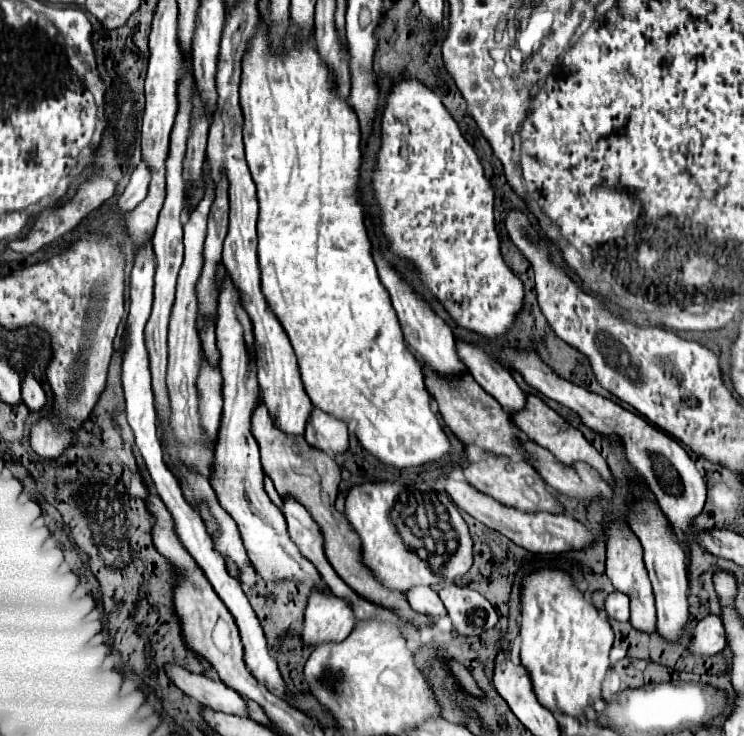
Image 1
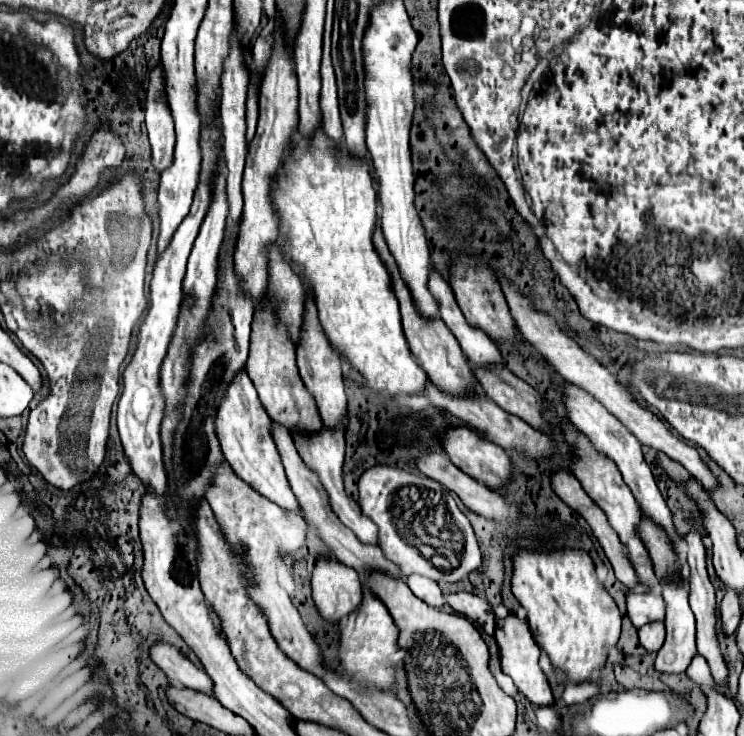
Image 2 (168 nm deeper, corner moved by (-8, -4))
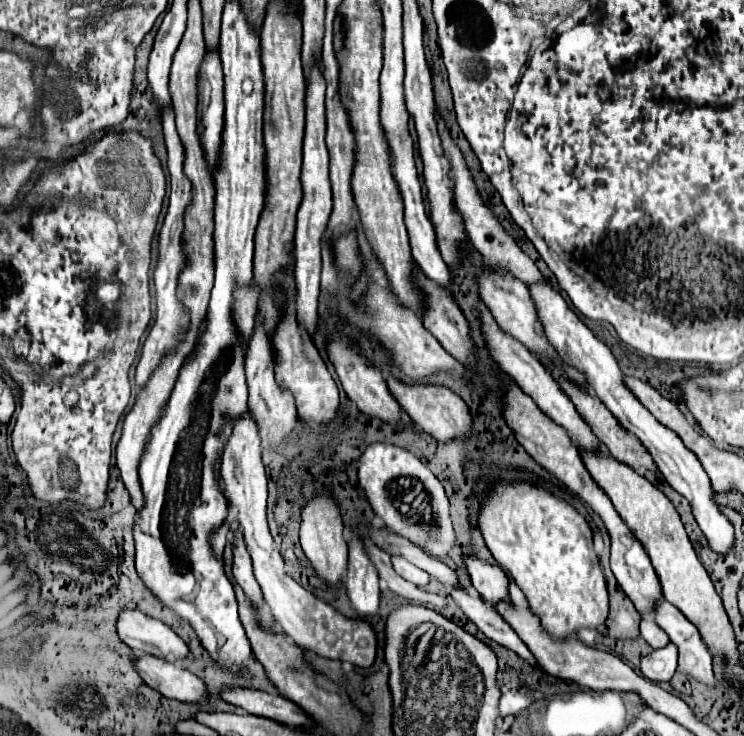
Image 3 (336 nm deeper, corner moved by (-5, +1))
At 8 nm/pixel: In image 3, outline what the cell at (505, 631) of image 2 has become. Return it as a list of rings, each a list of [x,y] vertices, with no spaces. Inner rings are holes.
[[[464,556],[464,562],[468,566],[472,584],[478,592],[478,596],[484,600],[484,604],[512,606],[512,600],[508,594],[508,578],[502,572],[502,568],[492,566],[488,562],[482,562],[476,556]]]

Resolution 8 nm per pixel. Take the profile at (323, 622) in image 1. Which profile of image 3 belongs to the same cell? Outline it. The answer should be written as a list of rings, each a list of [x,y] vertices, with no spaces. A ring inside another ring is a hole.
[[[318,496],[310,500],[302,508],[302,526],[300,526],[300,544],[304,548],[306,558],[310,560],[316,576],[324,580],[328,586],[338,586],[346,574],[348,568],[348,544],[342,538],[342,518],[338,512],[338,506],[328,496]]]

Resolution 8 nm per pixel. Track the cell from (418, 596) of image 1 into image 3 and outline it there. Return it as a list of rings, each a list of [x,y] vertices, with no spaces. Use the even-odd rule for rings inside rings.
[[[392,556],[392,564],[394,564],[394,570],[396,570],[404,580],[416,584],[418,588],[428,586],[428,582],[430,582],[430,574],[428,574],[428,572],[416,568],[414,564],[406,562],[406,560],[400,558],[400,556]]]

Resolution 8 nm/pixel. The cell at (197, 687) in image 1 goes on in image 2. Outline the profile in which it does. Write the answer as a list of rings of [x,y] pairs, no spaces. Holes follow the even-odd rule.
[[[157,641],[157,645],[149,649],[149,657],[159,669],[163,669],[163,673],[173,685],[189,687],[209,695],[213,693],[213,683],[209,675],[203,669],[195,667],[179,649],[173,649],[165,641]]]

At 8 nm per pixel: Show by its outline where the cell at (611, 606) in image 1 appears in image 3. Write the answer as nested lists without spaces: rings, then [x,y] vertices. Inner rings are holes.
[[[664,598],[652,604],[652,610],[648,614],[642,614],[648,620],[654,620],[668,636],[670,640],[678,646],[680,652],[680,662],[678,668],[694,678],[696,682],[714,688],[716,678],[712,672],[712,654],[706,648],[698,628],[670,602]]]

